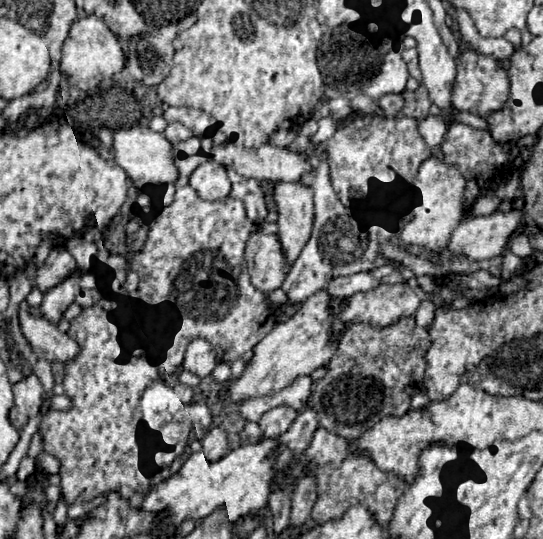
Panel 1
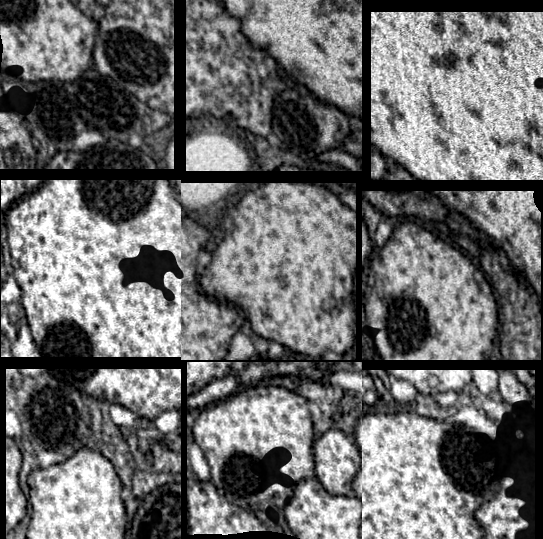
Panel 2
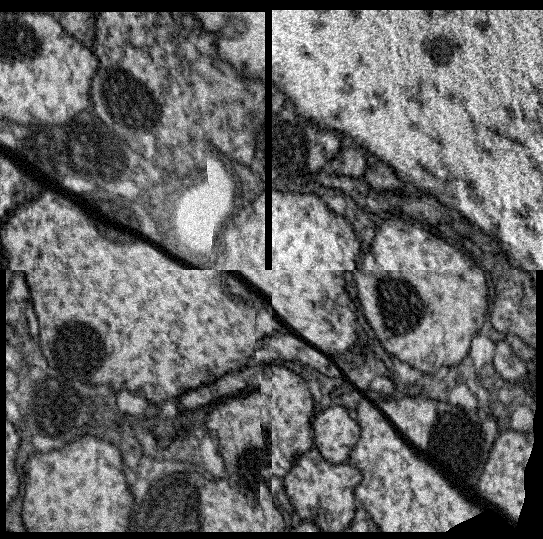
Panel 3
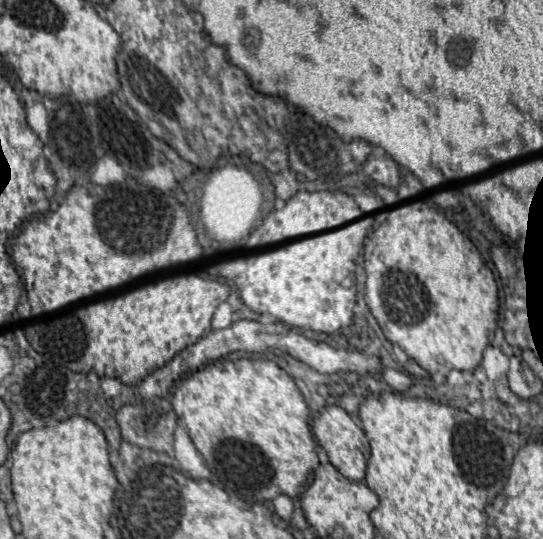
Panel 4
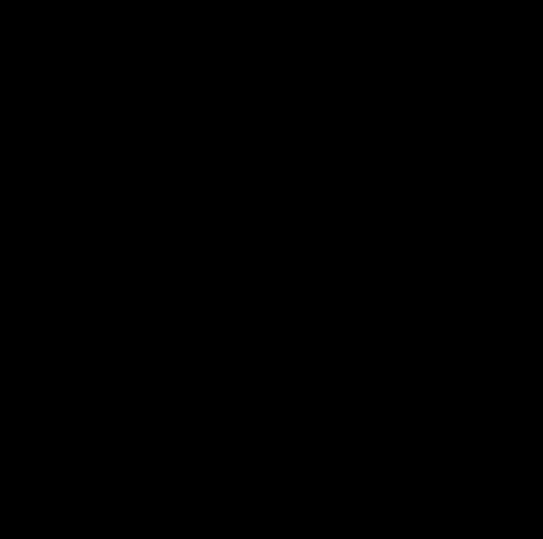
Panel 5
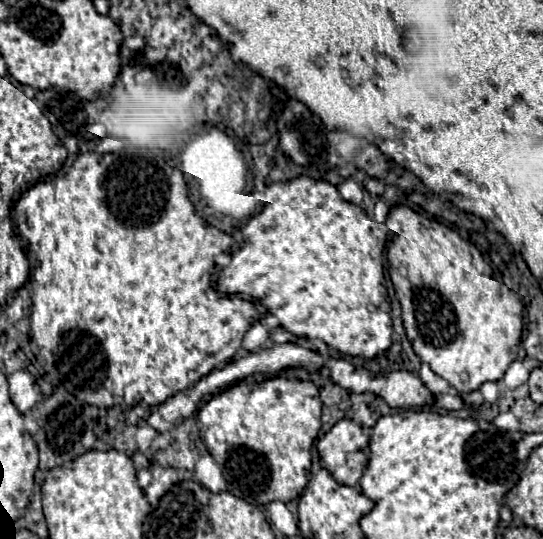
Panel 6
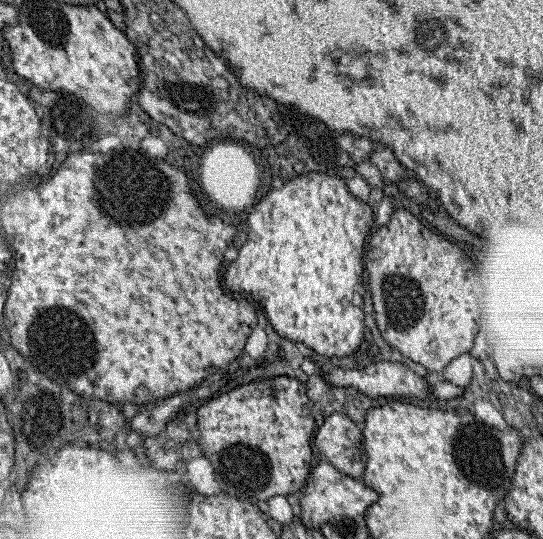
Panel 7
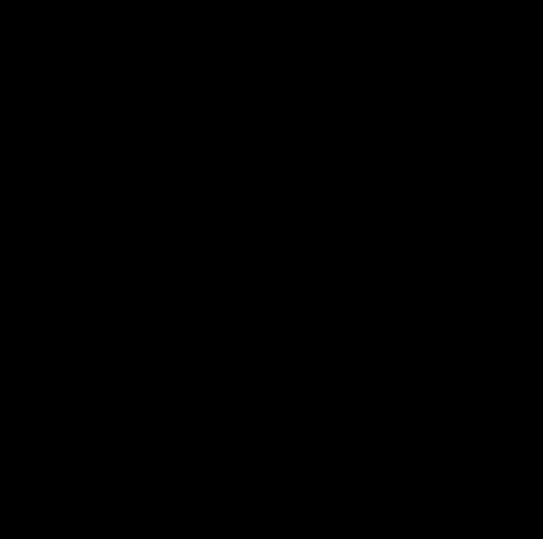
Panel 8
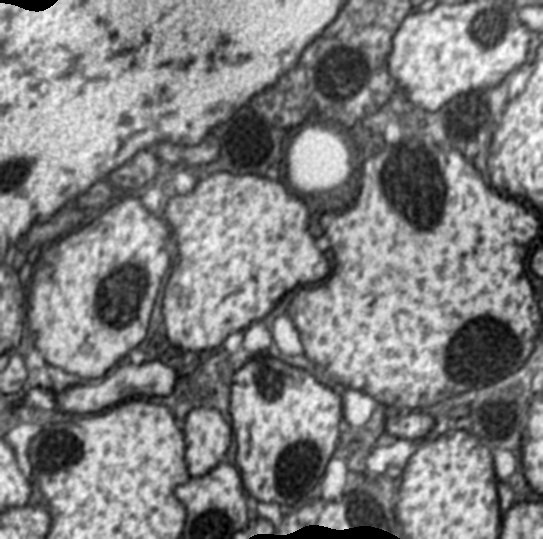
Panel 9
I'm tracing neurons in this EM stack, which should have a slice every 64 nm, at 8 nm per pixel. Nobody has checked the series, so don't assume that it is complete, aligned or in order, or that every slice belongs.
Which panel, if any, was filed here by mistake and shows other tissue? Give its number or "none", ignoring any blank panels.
1

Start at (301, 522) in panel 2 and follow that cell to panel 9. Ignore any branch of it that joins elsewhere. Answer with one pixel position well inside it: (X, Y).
(216, 507)

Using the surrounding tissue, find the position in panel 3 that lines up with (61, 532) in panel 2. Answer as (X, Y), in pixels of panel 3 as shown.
(53, 517)

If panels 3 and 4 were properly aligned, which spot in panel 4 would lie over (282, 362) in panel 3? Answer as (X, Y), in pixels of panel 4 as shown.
(253, 353)

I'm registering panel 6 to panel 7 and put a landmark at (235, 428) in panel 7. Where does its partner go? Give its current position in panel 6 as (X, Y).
(237, 427)

